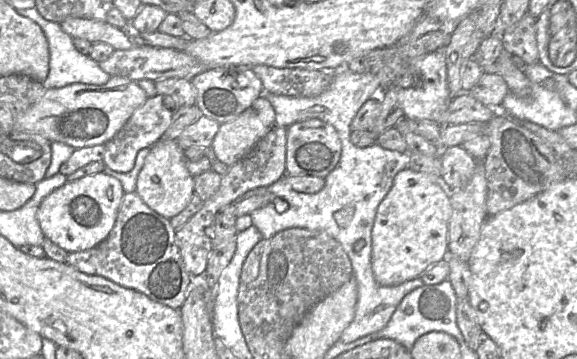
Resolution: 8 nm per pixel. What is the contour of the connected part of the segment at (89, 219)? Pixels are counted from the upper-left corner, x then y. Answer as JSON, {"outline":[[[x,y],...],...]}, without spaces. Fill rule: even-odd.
{"outline":[[[104,172],[85,176],[47,195],[37,210],[37,220],[45,237],[68,253],[88,250],[109,235],[124,194],[120,181]]]}

